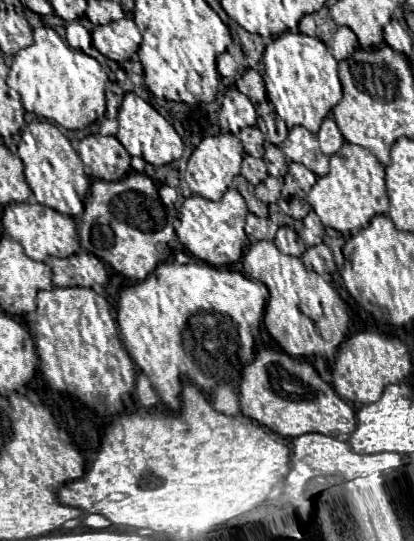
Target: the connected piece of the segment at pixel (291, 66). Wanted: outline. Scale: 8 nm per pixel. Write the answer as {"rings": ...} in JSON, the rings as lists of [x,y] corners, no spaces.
{"rings":[[[282,33],[266,47],[264,65],[266,65],[264,71],[266,93],[276,113],[286,121],[288,129],[300,125],[316,135],[320,123],[342,99],[338,65],[328,47],[322,41],[302,33]]]}

